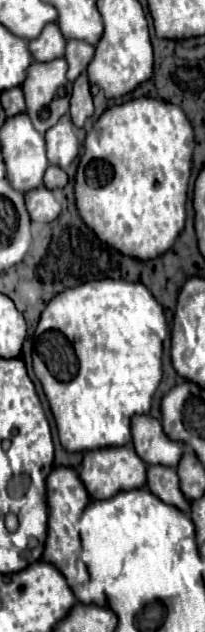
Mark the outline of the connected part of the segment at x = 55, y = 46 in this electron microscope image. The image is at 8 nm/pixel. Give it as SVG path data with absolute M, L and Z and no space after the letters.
M47 23L37 39L31 39L29 45L33 61L53 61L55 57L63 57L65 53L65 37L59 31L57 23Z

